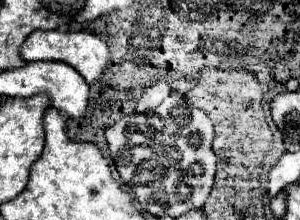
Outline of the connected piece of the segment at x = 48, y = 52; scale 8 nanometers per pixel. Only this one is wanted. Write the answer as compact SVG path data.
M34 31L24 41L24 45L20 49L20 55L26 61L62 61L62 63L68 63L70 67L74 67L86 79L88 85L102 79L104 71L112 65L108 45L98 35L84 33L84 31L78 31L78 33L72 33L72 31L68 31L68 33L62 33L62 31Z

